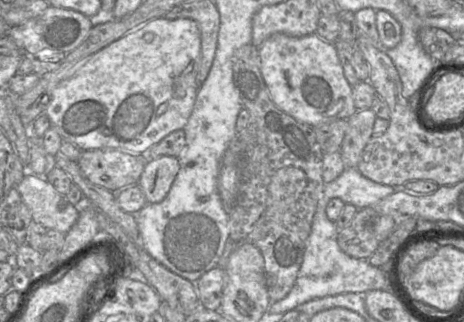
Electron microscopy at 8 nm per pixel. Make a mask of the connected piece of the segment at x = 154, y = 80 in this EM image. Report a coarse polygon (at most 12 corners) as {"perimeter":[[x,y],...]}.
{"perimeter":[[155,18],[44,113],[81,150],[146,152],[188,122],[200,30]]}

